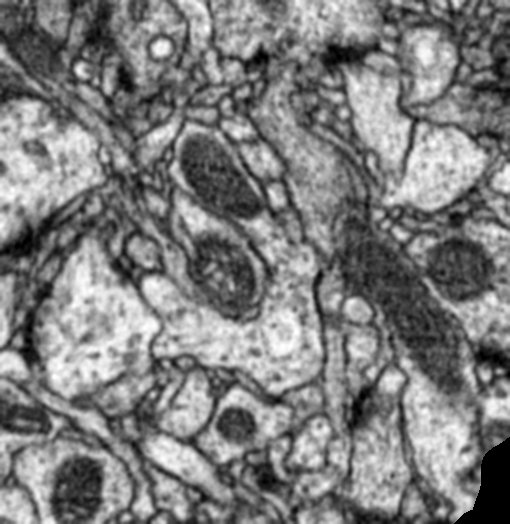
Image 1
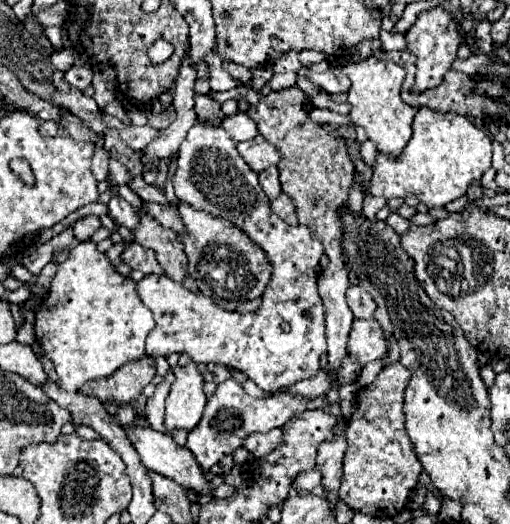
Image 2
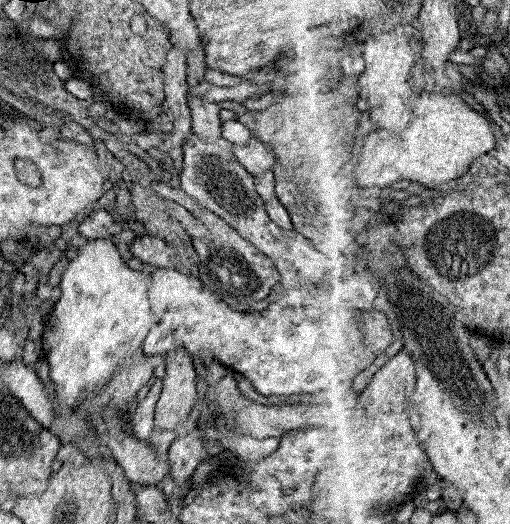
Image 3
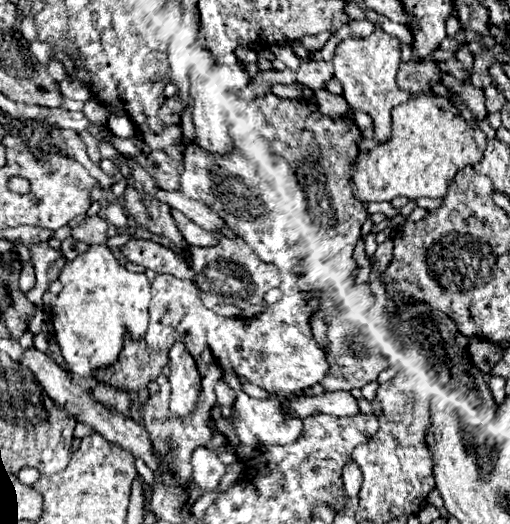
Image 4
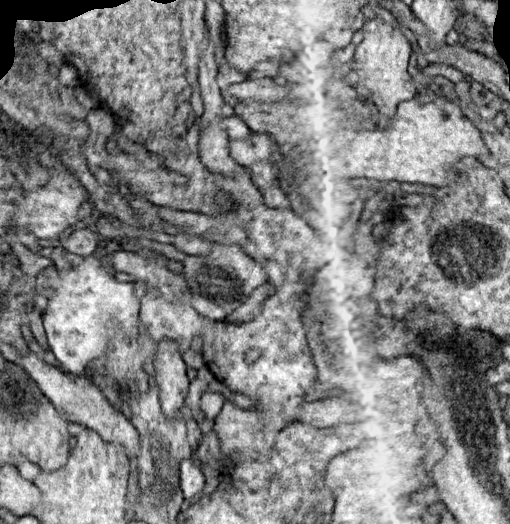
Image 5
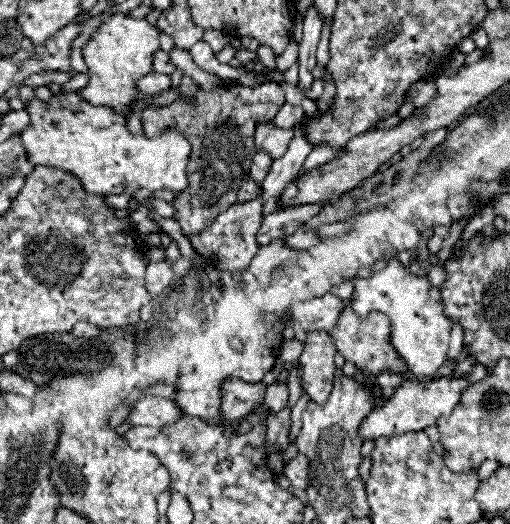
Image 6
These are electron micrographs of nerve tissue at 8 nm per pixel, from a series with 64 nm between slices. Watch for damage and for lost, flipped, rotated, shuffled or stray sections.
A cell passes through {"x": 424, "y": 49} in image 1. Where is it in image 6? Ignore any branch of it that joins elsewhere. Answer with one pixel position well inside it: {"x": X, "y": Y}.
{"x": 39, "y": 19}

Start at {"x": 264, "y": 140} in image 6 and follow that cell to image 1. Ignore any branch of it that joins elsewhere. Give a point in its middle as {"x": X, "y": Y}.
{"x": 262, "y": 162}

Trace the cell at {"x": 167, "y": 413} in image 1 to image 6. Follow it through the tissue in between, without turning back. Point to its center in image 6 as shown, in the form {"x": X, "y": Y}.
{"x": 316, "y": 358}

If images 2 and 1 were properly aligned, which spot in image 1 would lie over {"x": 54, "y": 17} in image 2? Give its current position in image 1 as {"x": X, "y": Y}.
{"x": 62, "y": 11}

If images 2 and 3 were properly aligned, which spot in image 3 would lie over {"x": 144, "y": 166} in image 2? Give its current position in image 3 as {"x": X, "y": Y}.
{"x": 149, "y": 165}

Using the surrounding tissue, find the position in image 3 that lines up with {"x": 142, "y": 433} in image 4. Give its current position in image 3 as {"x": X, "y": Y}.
{"x": 125, "y": 438}

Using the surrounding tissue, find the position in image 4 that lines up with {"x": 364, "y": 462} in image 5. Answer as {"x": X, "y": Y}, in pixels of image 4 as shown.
{"x": 378, "y": 452}

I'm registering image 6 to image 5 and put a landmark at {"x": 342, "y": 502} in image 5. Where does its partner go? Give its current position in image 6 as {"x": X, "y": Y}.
{"x": 151, "y": 504}

